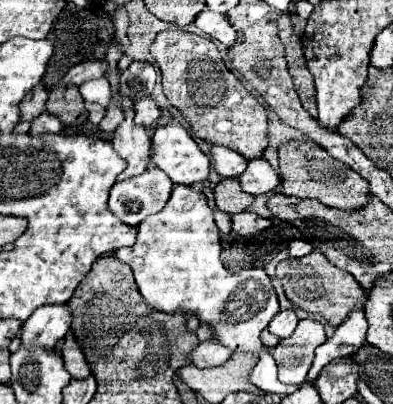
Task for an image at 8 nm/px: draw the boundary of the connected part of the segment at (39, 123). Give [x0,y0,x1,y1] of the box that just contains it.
[29,112,61,136]

